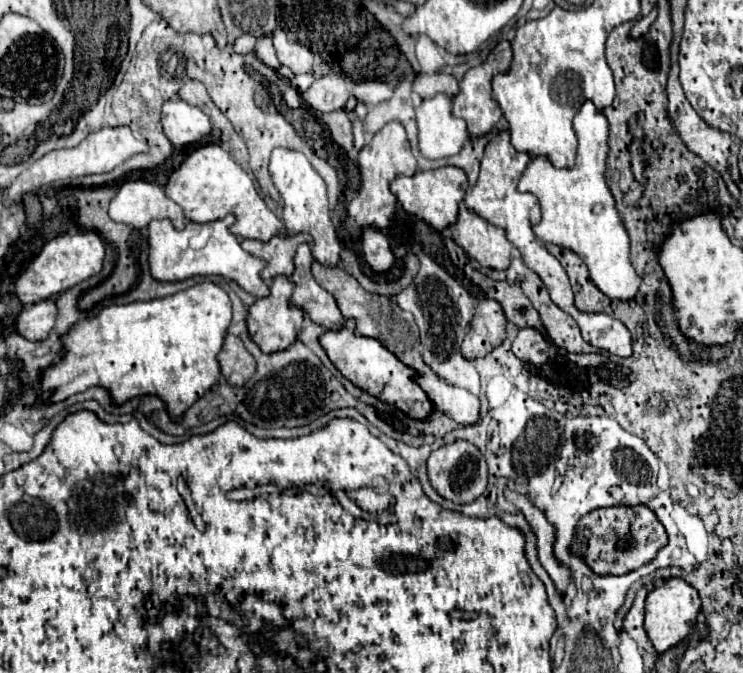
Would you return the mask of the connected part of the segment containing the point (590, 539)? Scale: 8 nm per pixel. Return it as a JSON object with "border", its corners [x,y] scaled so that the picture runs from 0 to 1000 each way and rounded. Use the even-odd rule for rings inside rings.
{"border":[[[822,752],[803,755],[777,779],[779,799],[787,805],[785,832],[803,856],[844,853],[876,835],[887,814],[898,808],[892,779],[871,752]]]}

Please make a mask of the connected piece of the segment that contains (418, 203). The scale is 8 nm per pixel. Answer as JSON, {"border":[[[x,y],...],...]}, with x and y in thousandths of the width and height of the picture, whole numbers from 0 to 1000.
{"border":[[[599,247],[577,256],[559,256],[556,262],[534,262],[526,270],[526,285],[532,288],[534,300],[542,306],[542,312],[553,321],[561,321],[564,327],[575,330],[588,345],[599,342],[615,327],[615,309],[623,297],[629,279],[629,262],[615,247]]]}

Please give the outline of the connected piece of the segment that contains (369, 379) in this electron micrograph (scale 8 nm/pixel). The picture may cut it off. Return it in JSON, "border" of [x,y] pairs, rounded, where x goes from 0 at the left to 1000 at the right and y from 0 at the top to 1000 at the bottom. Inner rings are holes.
{"border":[[[467,475],[459,490],[454,490],[454,493],[443,490],[429,502],[429,508],[432,508],[435,520],[440,523],[443,535],[448,538],[448,544],[470,568],[475,568],[494,585],[515,594],[518,600],[532,600],[537,609],[548,612],[548,618],[553,618],[556,624],[575,624],[575,618],[580,618],[580,612],[583,612],[583,600],[561,571],[564,553],[559,553],[556,547],[548,547],[548,541],[542,541],[532,526],[526,526],[505,502],[491,502],[491,499],[480,502],[475,496],[475,487],[478,487],[478,478]]]}

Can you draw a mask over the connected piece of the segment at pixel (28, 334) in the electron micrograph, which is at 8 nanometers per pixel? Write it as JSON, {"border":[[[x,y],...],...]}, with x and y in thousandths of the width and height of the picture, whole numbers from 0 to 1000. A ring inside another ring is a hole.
{"border":[[[58,446],[44,455],[31,458],[23,473],[23,493],[36,505],[61,505],[74,481],[77,458],[71,446]]]}

